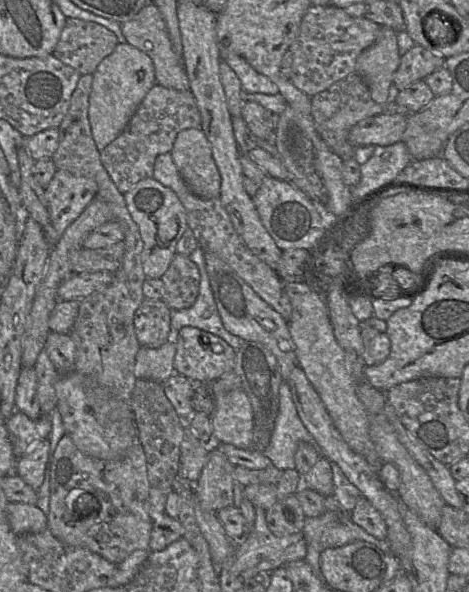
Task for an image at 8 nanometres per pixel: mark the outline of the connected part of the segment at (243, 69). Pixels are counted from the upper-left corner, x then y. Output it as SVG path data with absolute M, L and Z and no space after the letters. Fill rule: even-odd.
M239 55L227 56L224 61L240 79L243 91L268 95L275 95L279 92L275 83L256 71L243 57Z

